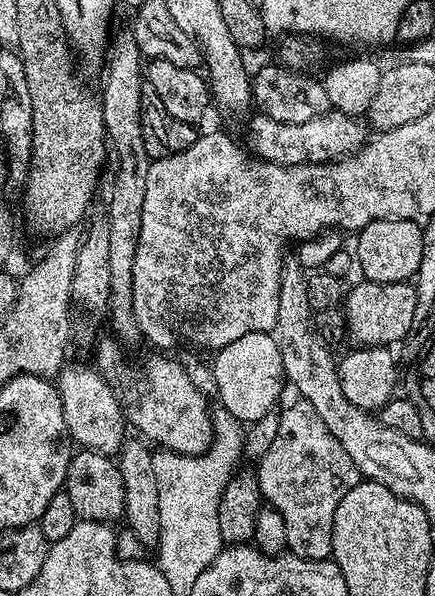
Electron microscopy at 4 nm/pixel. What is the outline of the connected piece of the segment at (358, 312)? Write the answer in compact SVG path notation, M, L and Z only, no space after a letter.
M366 279L360 280L360 285L355 285L345 293L345 316L347 318L347 337L355 340L354 344L359 347L368 345L381 345L384 347L394 346L406 338L409 327L413 327L413 311L417 311L417 295L414 284L402 281L401 283L373 283Z

